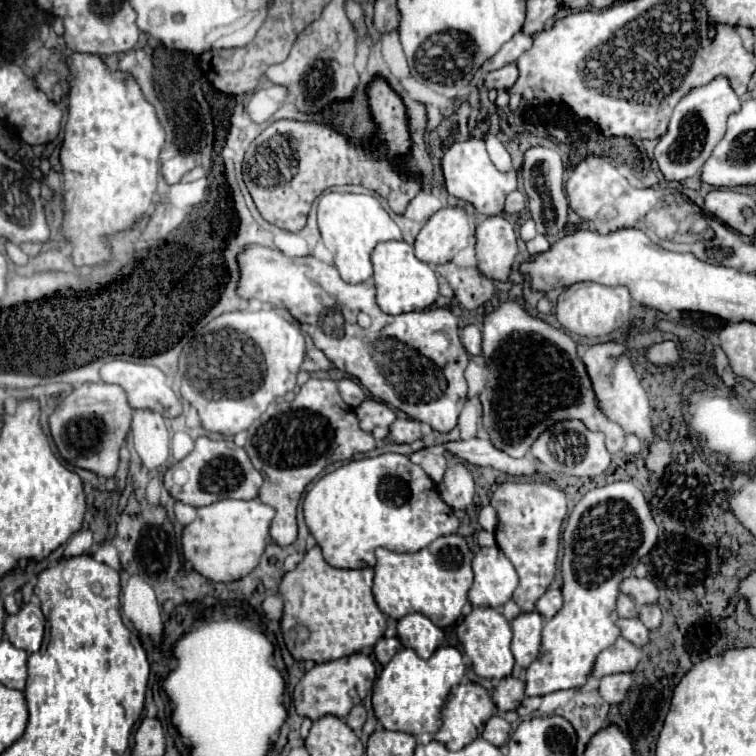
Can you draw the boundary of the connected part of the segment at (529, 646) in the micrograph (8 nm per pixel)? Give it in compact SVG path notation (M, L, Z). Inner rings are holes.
M537 610L521 612L517 618L511 620L511 628L513 628L511 652L515 656L515 662L527 668L537 658L539 652L543 618Z

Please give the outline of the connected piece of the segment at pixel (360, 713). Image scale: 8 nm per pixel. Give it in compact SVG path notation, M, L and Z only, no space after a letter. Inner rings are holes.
M357 704L357 706L349 712L349 716L347 716L345 722L347 722L355 732L359 732L361 726L363 726L363 722L365 722L365 708L363 708L361 704Z

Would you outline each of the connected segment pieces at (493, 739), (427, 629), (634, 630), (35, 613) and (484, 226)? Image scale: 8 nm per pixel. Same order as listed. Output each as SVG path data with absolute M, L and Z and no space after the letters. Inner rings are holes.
M491 716L485 724L485 730L483 730L483 738L495 746L501 746L509 740L509 734L511 734L511 724L501 718L501 716Z
M415 612L407 614L397 624L397 636L405 648L415 650L421 658L431 658L433 652L443 644L443 630L435 626L427 616Z
M619 618L615 624L619 626L621 636L627 638L629 642L633 642L635 646L647 644L647 640L649 640L649 630L647 630L637 618Z
M25 604L17 614L9 614L3 626L9 642L15 648L33 654L41 648L43 632L45 632L45 616L39 606Z
M491 216L475 228L475 256L481 276L507 282L517 252L515 230L503 216Z

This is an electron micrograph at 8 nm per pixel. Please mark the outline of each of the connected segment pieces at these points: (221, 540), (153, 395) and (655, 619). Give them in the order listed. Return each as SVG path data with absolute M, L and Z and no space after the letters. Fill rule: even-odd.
M253 498L253 500L219 500L219 502L213 502L209 506L203 506L203 508L197 508L197 518L185 526L183 530L183 554L185 554L185 560L191 562L191 566L203 574L205 578L213 580L213 582L233 582L233 580L239 580L243 576L247 576L257 564L259 564L259 558L263 556L265 552L265 546L267 546L267 538L269 538L269 526L271 526L271 520L275 516L275 510L267 504L263 504L259 498Z
M111 360L101 366L101 380L119 384L127 392L131 408L157 410L159 414L169 416L169 418L181 414L181 398L173 392L167 376L151 364L137 364L137 362L129 362L129 360Z
M645 604L639 606L639 616L637 616L649 630L657 628L661 624L661 610L657 604Z

